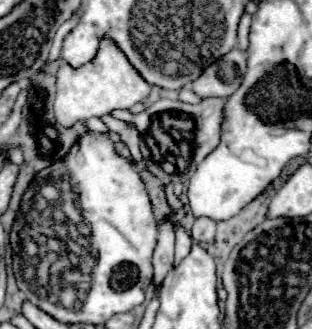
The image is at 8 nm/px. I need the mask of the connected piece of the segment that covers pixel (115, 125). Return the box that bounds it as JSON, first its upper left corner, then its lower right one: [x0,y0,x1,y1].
[100,115,148,170]

